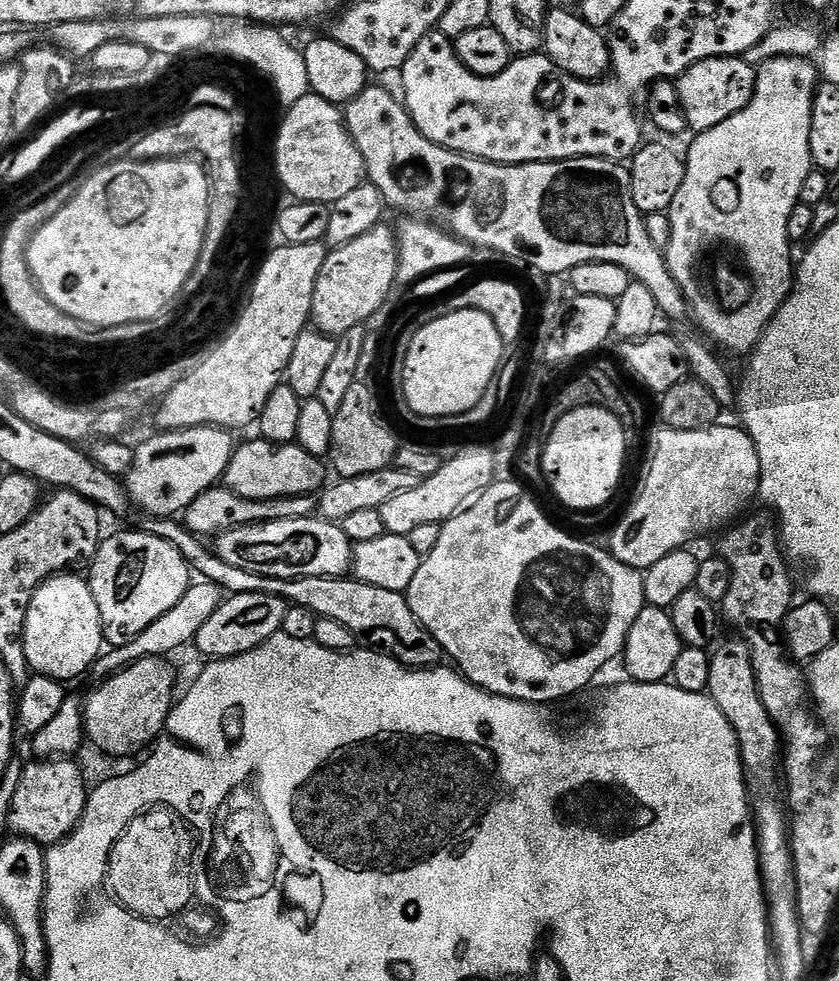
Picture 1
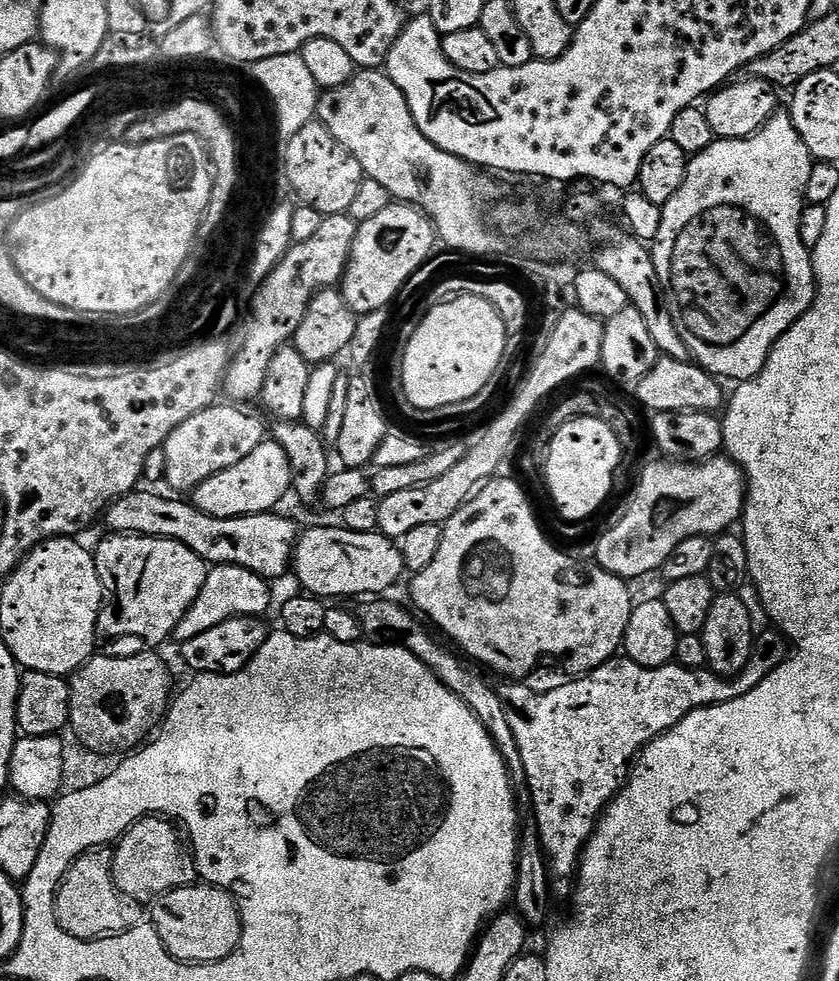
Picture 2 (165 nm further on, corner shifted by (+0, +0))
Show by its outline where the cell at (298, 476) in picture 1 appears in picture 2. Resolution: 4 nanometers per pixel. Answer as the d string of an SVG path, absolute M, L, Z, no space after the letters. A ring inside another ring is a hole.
M265 439L242 462L206 478L206 482L199 484L190 493L190 502L199 512L210 514L219 520L238 518L239 516L253 516L259 512L273 511L276 503L292 492L292 466L290 458L286 458L286 450L276 443L275 439Z

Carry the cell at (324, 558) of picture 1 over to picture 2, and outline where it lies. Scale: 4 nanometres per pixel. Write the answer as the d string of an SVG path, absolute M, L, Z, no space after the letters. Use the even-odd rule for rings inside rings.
M137 490L127 492L125 496L113 502L102 517L102 524L108 527L107 531L112 534L127 534L129 536L159 536L162 540L177 540L184 544L194 554L203 558L209 566L217 564L233 564L242 566L254 574L264 577L269 582L275 582L284 571L291 569L294 564L294 553L298 539L298 527L292 520L284 516L276 516L275 511L259 512L253 516L239 516L238 518L226 518L219 520L205 512L199 512L187 499L176 498L171 500L168 496L159 496L156 492L143 492Z

